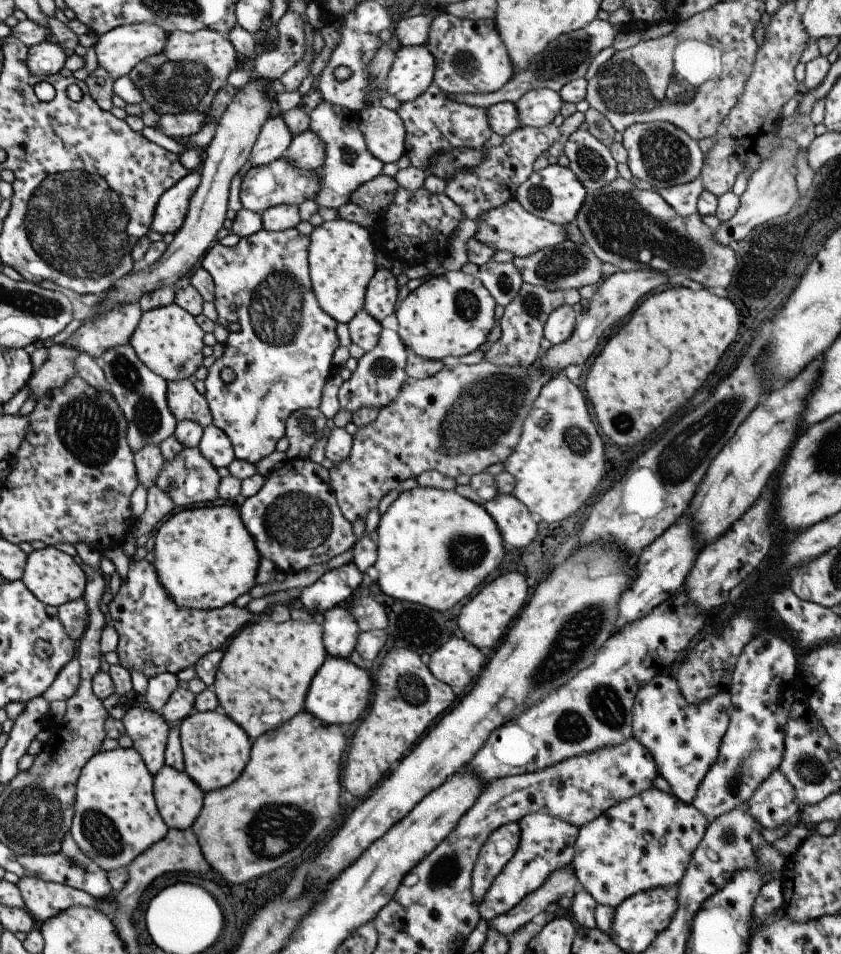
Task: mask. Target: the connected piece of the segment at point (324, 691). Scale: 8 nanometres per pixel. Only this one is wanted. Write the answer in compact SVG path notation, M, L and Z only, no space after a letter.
M326 656L323 664L315 672L309 683L304 700L304 709L315 718L327 724L351 724L361 716L371 698L373 682L369 678L366 667L357 667L347 658Z

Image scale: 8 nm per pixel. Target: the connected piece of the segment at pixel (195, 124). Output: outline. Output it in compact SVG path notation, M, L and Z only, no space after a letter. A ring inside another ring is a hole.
M183 112L183 114L163 114L157 118L155 130L171 139L185 139L199 132L204 126L202 112Z

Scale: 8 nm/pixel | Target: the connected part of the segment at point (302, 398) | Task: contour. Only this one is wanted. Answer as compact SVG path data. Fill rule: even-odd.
M295 228L281 231L267 231L264 229L251 234L251 236L243 237L231 248L221 246L215 241L201 258L201 268L212 278L214 284L214 304L216 310L216 321L222 324L228 330L227 340L223 345L223 354L210 365L207 369L207 375L204 379L204 397L212 418L213 426L220 428L230 440L235 459L245 461L254 465L264 456L275 451L275 443L279 438L284 436L284 426L287 417L297 409L317 409L320 403L320 392L326 378L335 370L332 366L332 356L335 349L339 346L338 338L335 334L337 323L323 312L315 298L310 278L308 277L307 262L307 246L309 245L309 237L299 234ZM230 368L233 371L233 380L228 383L223 382L220 377L220 370Z

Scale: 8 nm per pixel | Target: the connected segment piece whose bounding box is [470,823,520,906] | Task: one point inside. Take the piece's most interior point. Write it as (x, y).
(500, 846)

